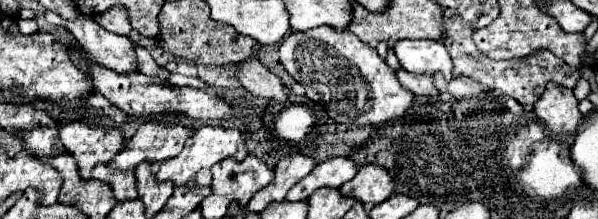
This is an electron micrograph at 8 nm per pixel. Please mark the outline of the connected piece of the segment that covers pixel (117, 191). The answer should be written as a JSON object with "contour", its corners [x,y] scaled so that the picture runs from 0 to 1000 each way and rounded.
{"contour":[[[164,744],[164,763],[157,763],[157,781],[154,781],[154,808],[167,817],[167,826],[177,826],[191,863],[191,890],[194,890],[197,918],[231,900],[224,772],[221,781],[197,781],[197,772],[181,763],[177,744]]]}

